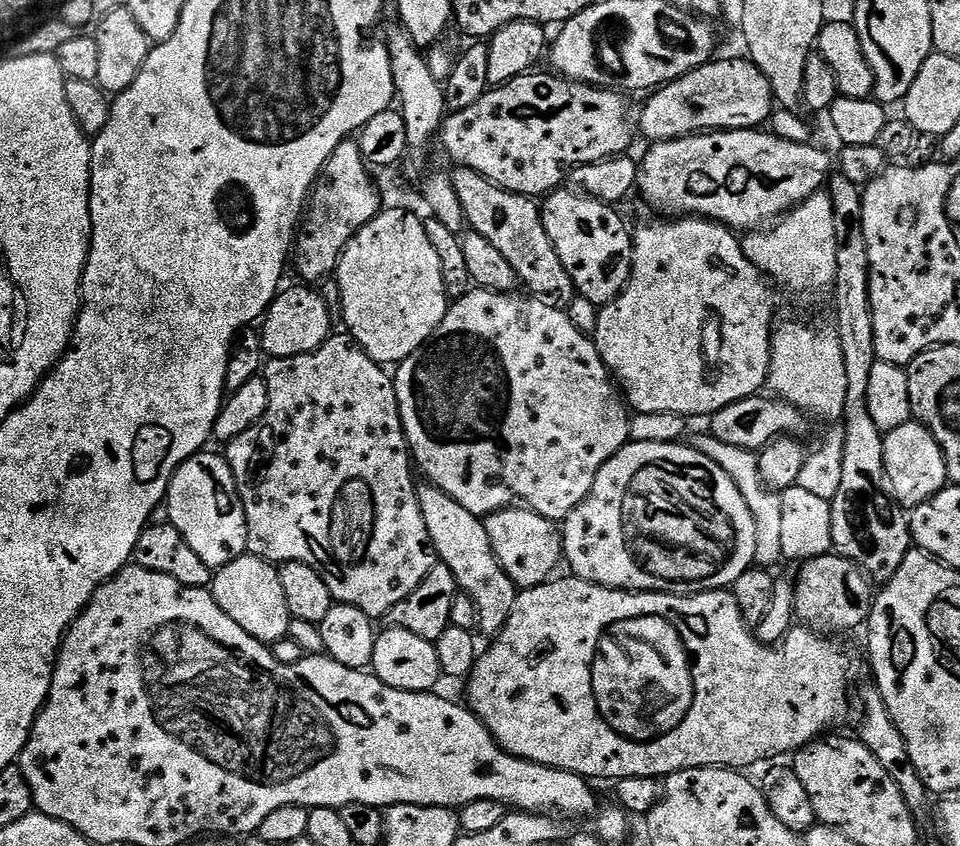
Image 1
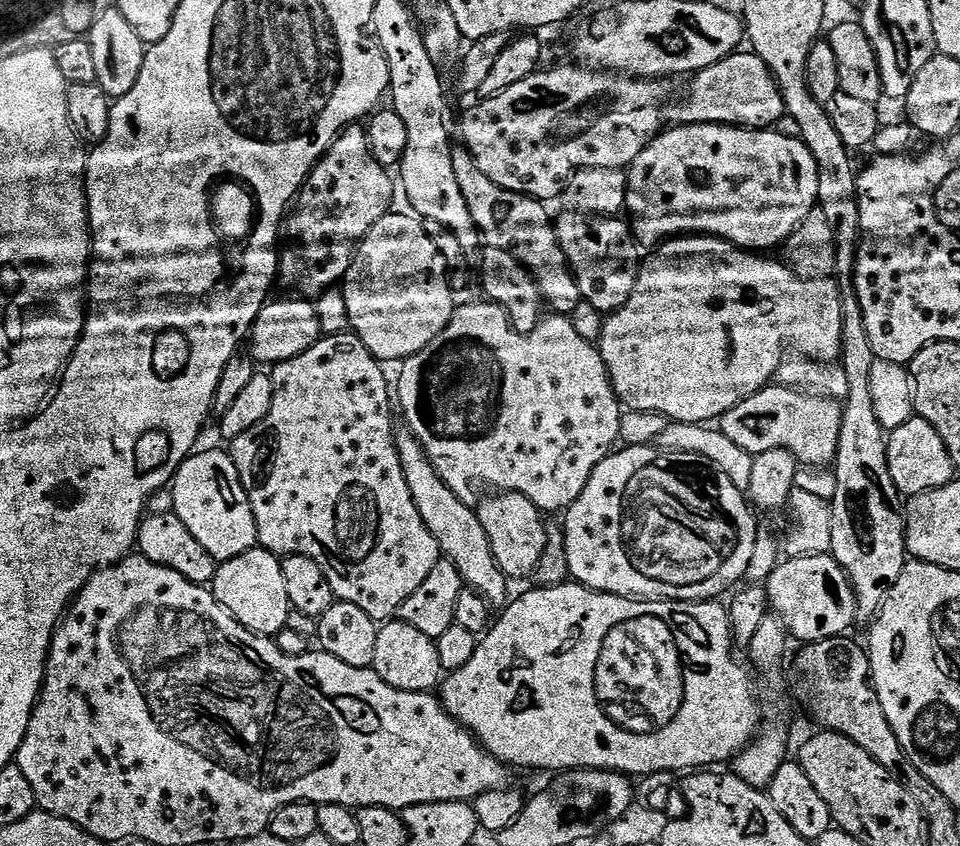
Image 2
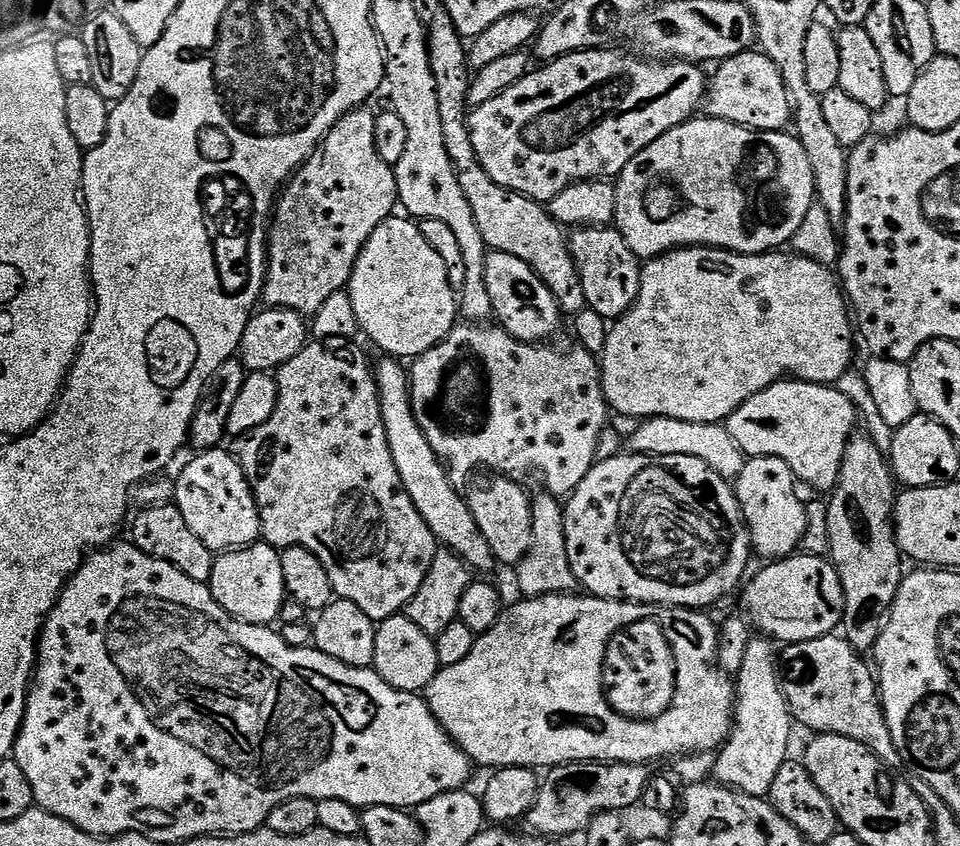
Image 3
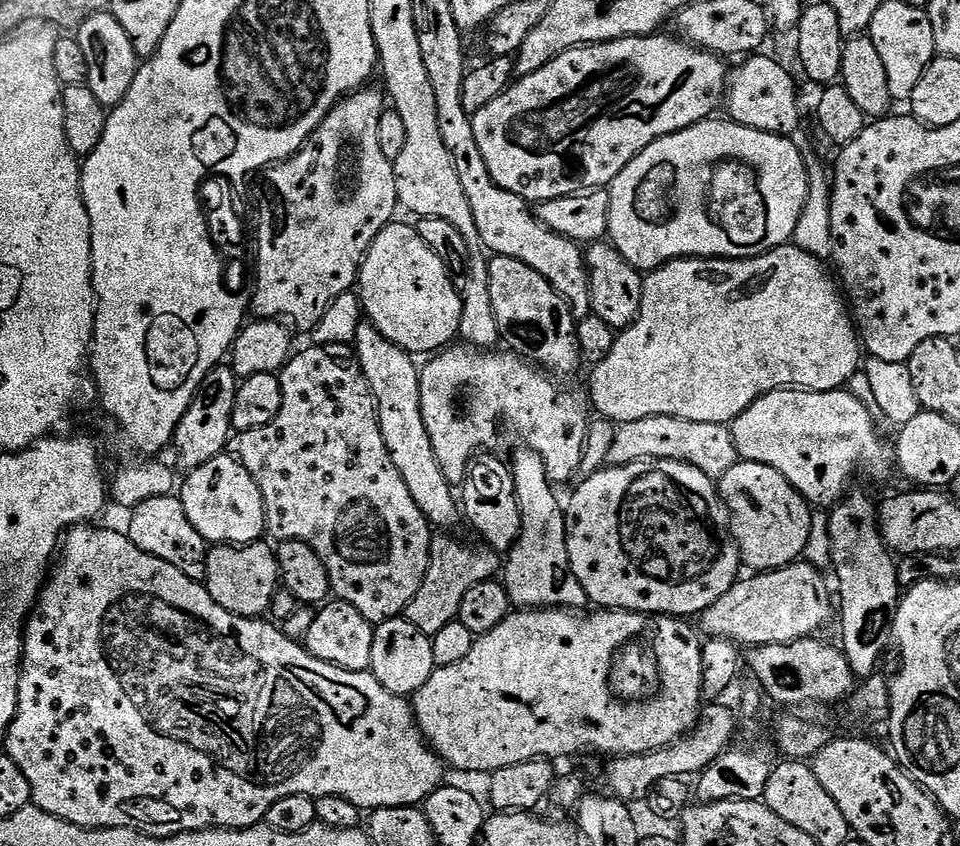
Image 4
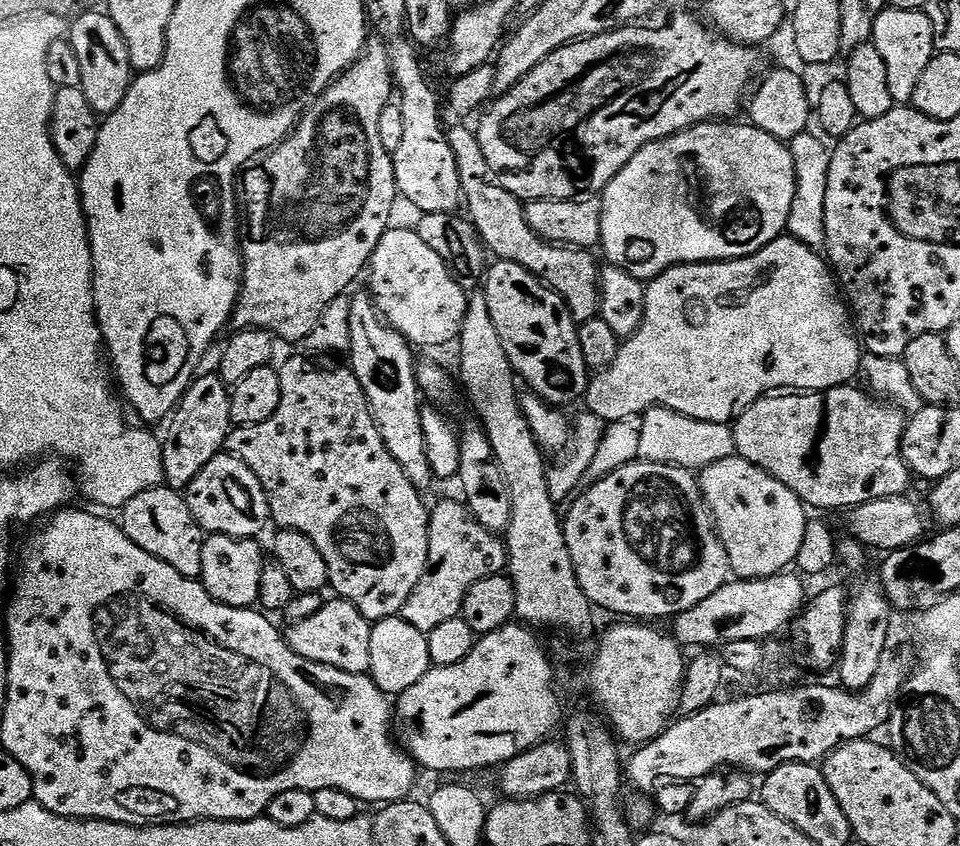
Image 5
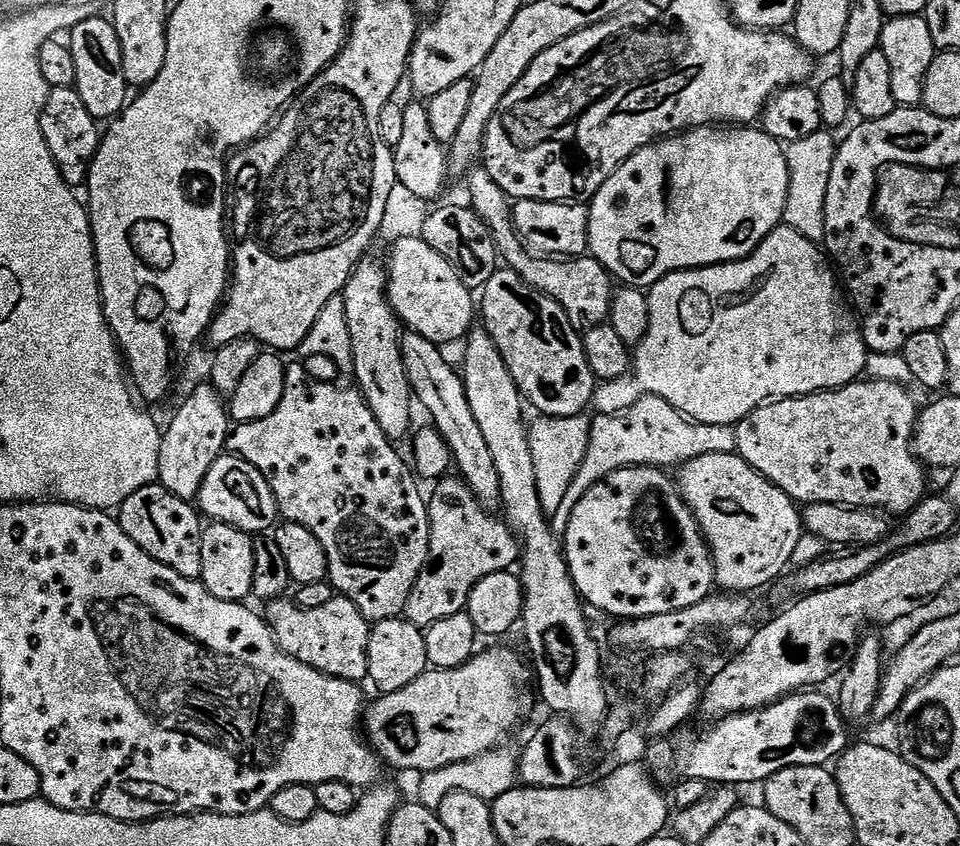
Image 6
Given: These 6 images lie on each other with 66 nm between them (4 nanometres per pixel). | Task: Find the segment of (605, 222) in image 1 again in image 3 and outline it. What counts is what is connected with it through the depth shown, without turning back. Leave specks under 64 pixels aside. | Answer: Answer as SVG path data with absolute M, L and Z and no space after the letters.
M589 226L577 228L571 233L568 249L572 252L582 278L582 291L586 293L586 305L602 318L615 322L625 316L634 306L640 289L640 257L626 246L626 238L612 226Z

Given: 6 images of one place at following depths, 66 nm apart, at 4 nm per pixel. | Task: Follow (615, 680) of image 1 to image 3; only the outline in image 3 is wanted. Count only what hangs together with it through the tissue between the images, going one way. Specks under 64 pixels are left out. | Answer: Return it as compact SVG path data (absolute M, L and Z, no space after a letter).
M640 620L611 639L604 656L603 686L608 705L628 719L656 719L669 708L676 689L675 660L659 621Z

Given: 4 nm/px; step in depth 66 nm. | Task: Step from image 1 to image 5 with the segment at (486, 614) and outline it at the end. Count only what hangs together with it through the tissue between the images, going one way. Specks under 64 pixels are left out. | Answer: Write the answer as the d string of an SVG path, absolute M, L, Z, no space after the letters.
M371 295L352 296L350 300L350 346L346 353L347 359L350 358L350 367L352 372L358 378L358 382L362 386L362 390L368 399L368 405L372 411L374 422L378 426L378 434L382 434L382 442L386 446L386 450L390 450L390 454L394 458L394 462L398 462L398 466L402 466L402 470L406 474L406 478L410 478L410 482L416 488L427 490L431 484L434 484L434 477L430 470L430 458L426 458L426 442L422 434L422 393L418 382L416 381L417 357L412 357L414 353L413 345L402 334L398 334L396 328L391 328L385 322L376 309L376 304L372 300Z

